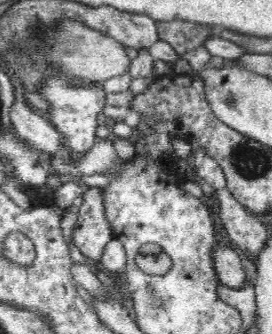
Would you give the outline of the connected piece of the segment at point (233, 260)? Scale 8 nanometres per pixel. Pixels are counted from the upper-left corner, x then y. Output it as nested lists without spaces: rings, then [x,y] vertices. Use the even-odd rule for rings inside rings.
[[[218,242],[214,246],[214,269],[221,284],[230,289],[241,290],[246,284],[246,272],[238,257],[239,251],[232,244]]]

